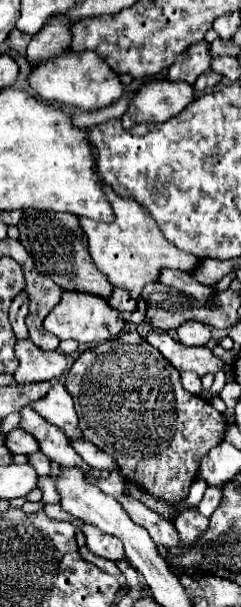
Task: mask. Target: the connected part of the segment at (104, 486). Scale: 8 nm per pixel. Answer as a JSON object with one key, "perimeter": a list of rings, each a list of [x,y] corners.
{"perimeter":[[[119,469],[113,470],[105,480],[98,480],[93,476],[88,476],[88,480],[98,485],[105,494],[114,498],[124,493],[125,480],[120,474]]]}

